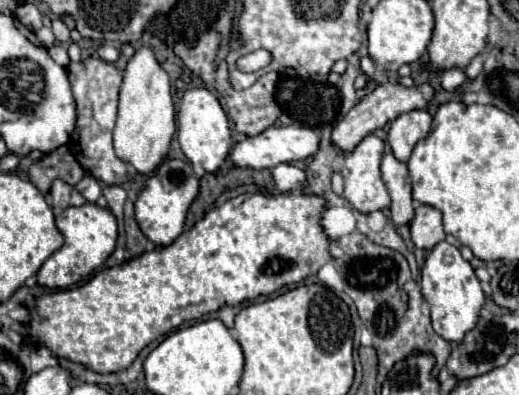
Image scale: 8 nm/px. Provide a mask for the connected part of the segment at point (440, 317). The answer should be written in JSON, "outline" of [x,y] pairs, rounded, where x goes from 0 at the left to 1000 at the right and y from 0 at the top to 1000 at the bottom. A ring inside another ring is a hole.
{"outline":[[[861,610],[842,615],[815,681],[811,681],[811,742],[815,757],[827,767],[830,777],[830,818],[842,848],[850,848],[857,863],[865,868],[884,868],[892,863],[896,843],[904,843],[923,808],[923,787],[934,767],[934,742],[927,732],[927,716],[908,676],[904,661],[896,661],[884,641],[884,630],[877,620],[865,620]],[[857,641],[873,646],[869,666],[857,666]]]}

